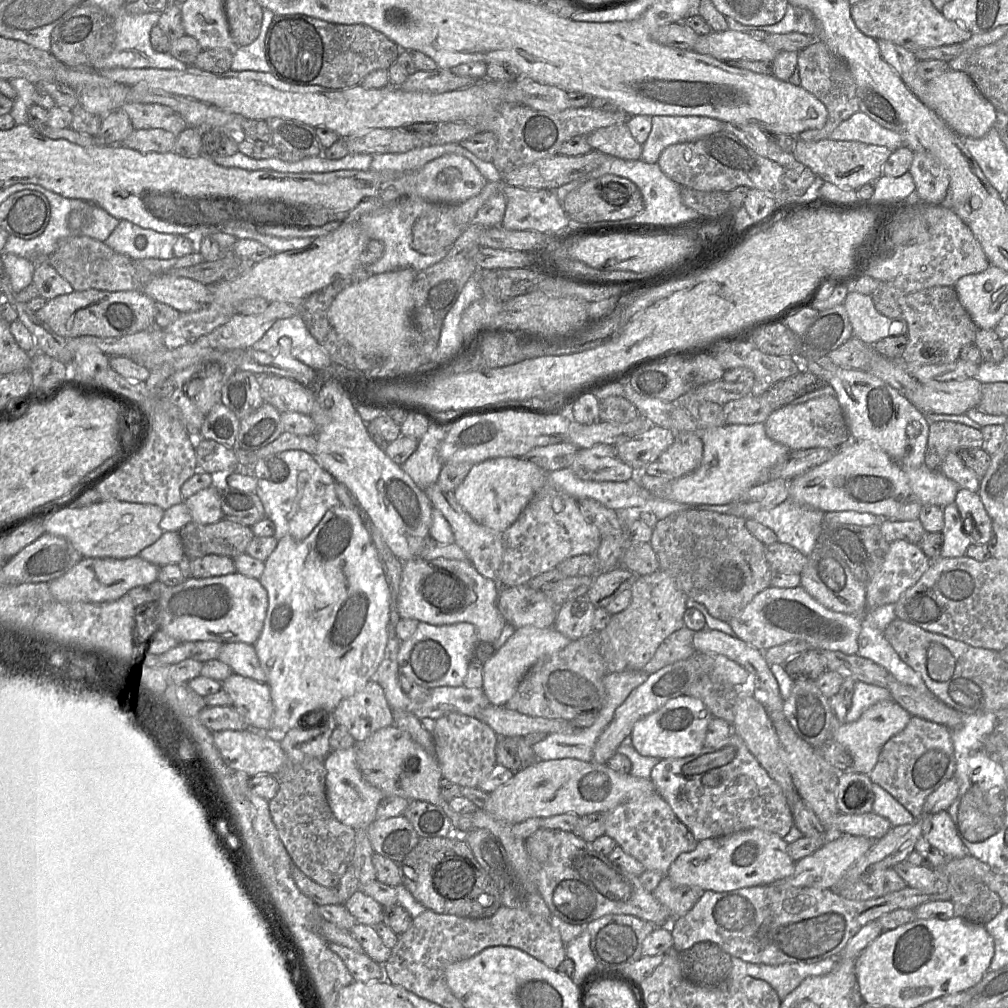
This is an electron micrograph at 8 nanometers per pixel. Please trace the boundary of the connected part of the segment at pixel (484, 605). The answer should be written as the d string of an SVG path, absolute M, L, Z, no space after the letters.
M414 558L403 562L397 597L397 611L401 619L414 619L431 625L450 625L460 622L475 626L479 641L495 642L507 623L497 609L498 583L482 576L469 560Z

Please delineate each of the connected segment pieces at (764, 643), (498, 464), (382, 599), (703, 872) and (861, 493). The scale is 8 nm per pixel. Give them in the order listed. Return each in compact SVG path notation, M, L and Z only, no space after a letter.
M802 586L794 588L768 587L729 621L734 635L761 651L792 640L803 640L817 651L832 650L857 654L858 636L863 617L837 612L824 607Z
M494 458L474 464L453 494L461 507L479 524L503 533L544 487L547 472L522 458Z
M342 504L330 508L305 539L296 540L290 535L280 538L275 550L266 559L265 570L259 580L268 594L268 610L262 633L254 646L266 674L266 683L270 688L274 705L271 733L281 734L301 724L304 726L306 715L315 710L334 711L341 700L362 690L372 680L372 675L377 671L384 656L392 600L385 573L360 512Z
M757 828L707 838L699 841L694 850L680 854L669 866L666 876L676 885L697 887L702 891L728 892L770 885L794 873L796 862L789 856L787 846L778 835Z
M849 439L837 448L831 459L791 479L788 494L796 503L823 512L853 510L890 519L897 514L911 490L906 474L878 445Z

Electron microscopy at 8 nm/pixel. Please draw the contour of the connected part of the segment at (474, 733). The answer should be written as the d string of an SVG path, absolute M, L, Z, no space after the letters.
M449 713L436 720L432 735L442 777L460 787L478 788L497 764L495 749L499 736L480 719Z

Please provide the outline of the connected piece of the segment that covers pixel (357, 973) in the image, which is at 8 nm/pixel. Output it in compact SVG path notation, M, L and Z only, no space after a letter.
M330 942L328 947L343 960L355 981L370 983L382 980L384 977L383 966L373 961L365 953L358 953L333 942Z

